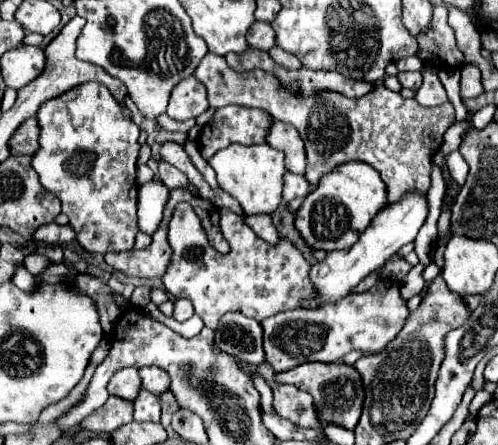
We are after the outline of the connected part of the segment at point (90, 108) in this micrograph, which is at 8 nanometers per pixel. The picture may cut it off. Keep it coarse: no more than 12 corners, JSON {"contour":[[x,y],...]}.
{"contour":[[101,83],[49,99],[33,169],[91,253],[133,249],[139,127]]}

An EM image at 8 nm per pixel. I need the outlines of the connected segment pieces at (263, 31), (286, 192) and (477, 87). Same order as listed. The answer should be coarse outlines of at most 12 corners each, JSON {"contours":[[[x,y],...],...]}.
{"contours":[[[253,23],[247,43],[269,51],[275,31],[269,23]],[[285,173],[283,199],[303,197],[311,187],[303,175]],[[475,63],[461,69],[461,97],[481,93],[481,71]]]}

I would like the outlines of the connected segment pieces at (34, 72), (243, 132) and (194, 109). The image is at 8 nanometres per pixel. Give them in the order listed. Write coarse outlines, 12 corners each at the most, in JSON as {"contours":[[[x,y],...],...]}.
{"contours":[[[17,47],[1,57],[7,87],[19,91],[45,67],[41,47]],[[221,107],[199,133],[209,159],[231,143],[263,143],[263,109]],[[195,75],[181,79],[169,99],[171,119],[197,119],[209,109]]]}

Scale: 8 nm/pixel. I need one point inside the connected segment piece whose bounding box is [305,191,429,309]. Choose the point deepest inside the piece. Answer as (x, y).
(398, 223)

